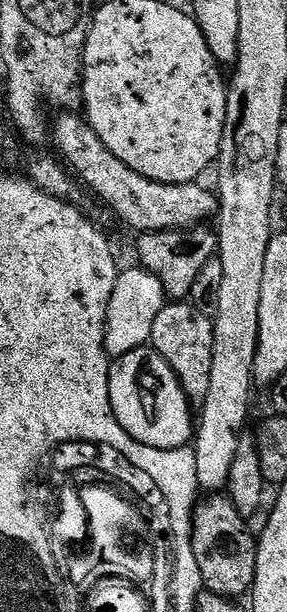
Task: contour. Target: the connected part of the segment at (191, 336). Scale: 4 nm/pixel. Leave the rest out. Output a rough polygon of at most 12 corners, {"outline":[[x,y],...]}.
{"outline":[[189,301],[155,317],[151,346],[185,395],[211,386],[213,320]]}

